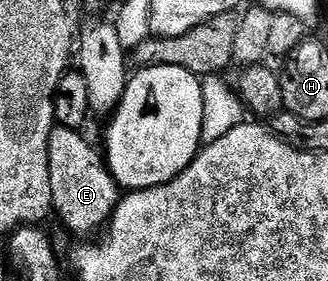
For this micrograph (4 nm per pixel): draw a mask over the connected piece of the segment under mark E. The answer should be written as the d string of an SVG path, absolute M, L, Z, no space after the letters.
M54 126L49 142L51 197L55 215L65 222L65 227L71 234L93 237L97 230L100 232L112 220L119 202L119 188L102 152L98 148L96 151L83 136L81 131Z

